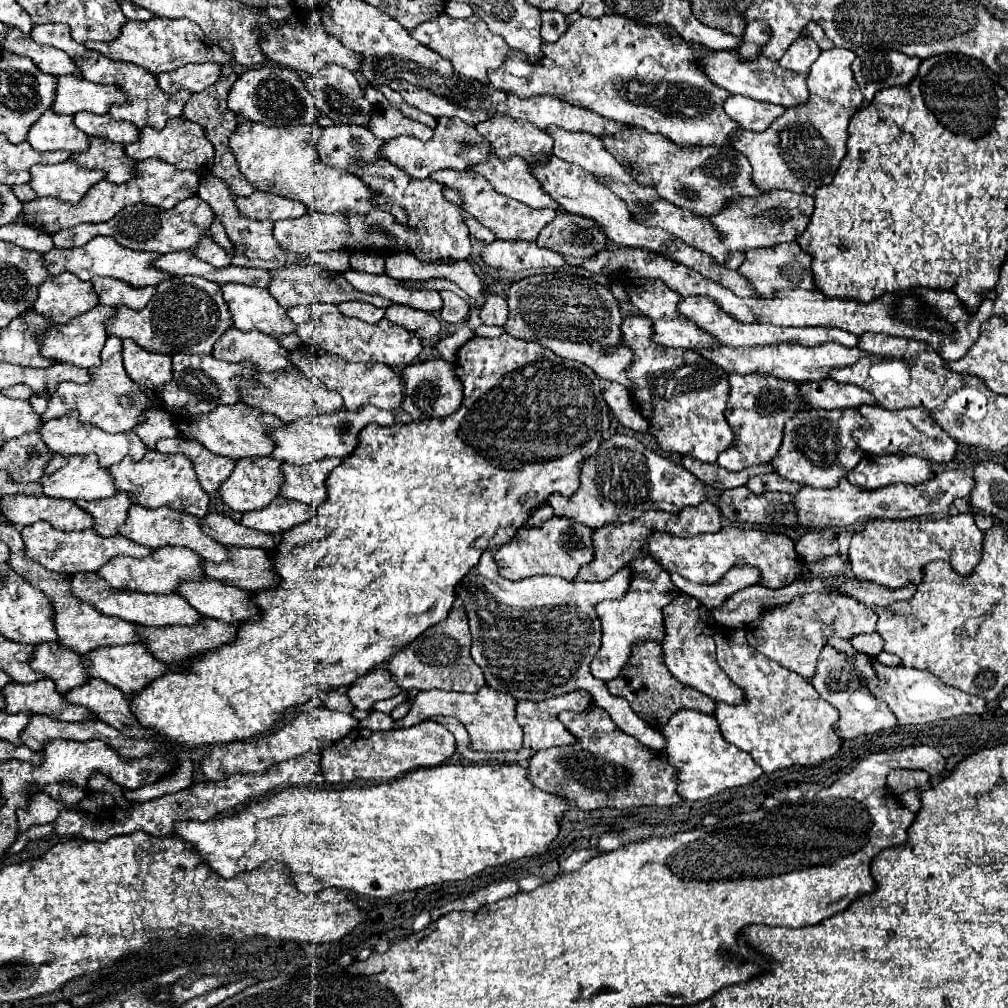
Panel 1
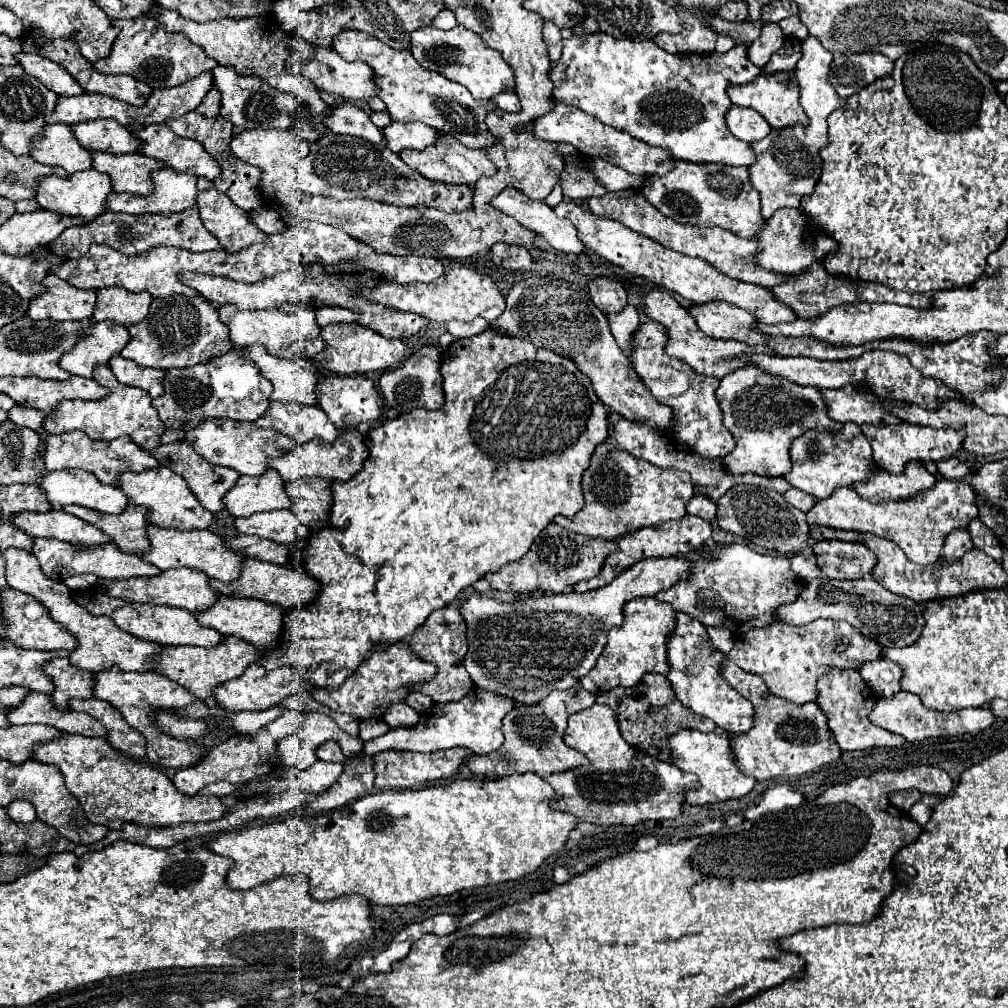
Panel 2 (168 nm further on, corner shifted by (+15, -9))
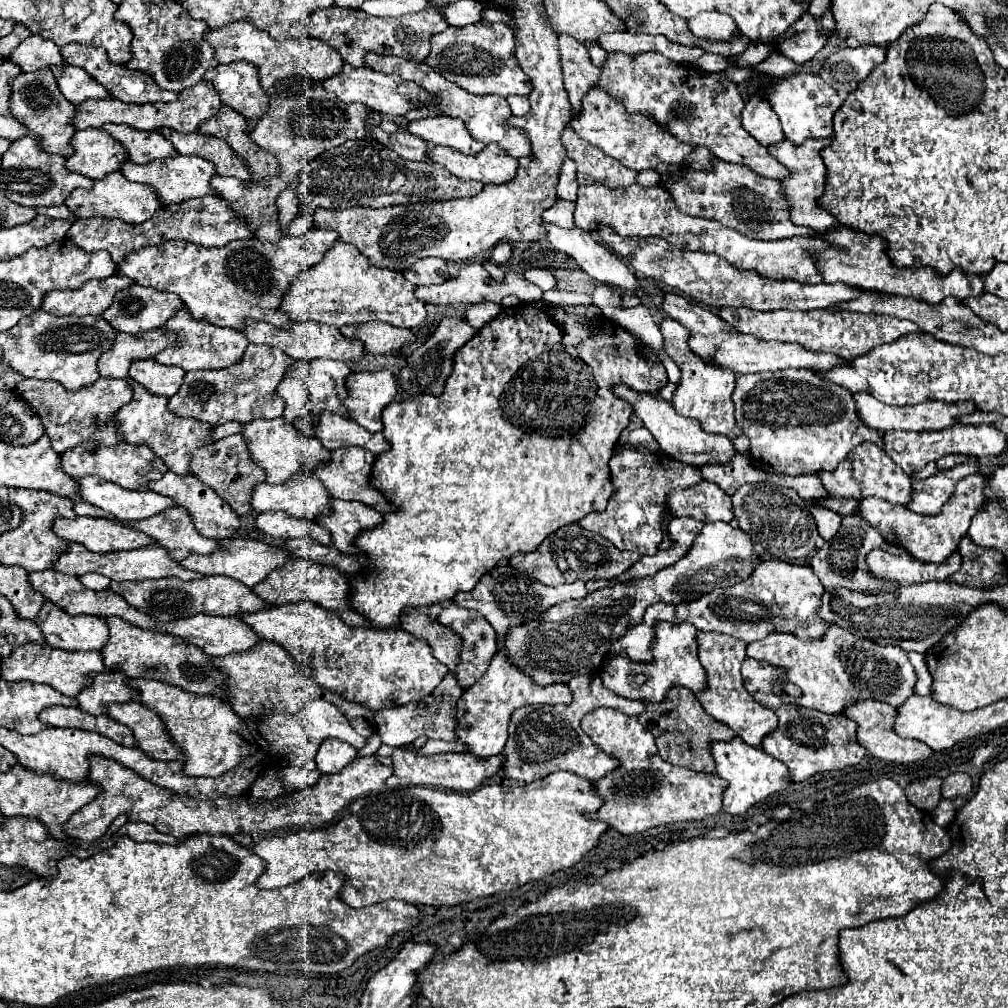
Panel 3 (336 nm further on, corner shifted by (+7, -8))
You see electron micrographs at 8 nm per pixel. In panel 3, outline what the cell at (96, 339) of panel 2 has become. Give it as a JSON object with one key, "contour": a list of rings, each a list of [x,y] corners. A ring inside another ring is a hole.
{"contour":[[[149,331],[149,333],[141,333],[141,337],[133,337],[129,333],[117,333],[117,341],[113,343],[113,349],[109,349],[109,353],[103,353],[97,361],[99,375],[125,379],[131,361],[149,359],[161,349],[175,345],[177,345],[177,337],[173,333]]]}

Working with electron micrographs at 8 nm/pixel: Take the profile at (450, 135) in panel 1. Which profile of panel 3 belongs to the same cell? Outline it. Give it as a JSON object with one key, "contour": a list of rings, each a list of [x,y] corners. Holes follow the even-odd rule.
{"contour":[[[487,145],[477,155],[465,155],[451,147],[429,149],[429,161],[443,165],[461,179],[475,179],[481,183],[507,183],[517,173],[517,159],[509,157],[499,145]]]}

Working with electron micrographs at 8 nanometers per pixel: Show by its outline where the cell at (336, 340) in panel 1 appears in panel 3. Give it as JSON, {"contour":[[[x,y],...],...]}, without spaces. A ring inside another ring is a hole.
{"contour":[[[377,321],[362,323],[355,327],[341,327],[341,333],[347,338],[355,338],[363,342],[365,351],[371,355],[385,355],[397,351],[415,341],[415,335],[409,329],[399,329],[389,323]]]}

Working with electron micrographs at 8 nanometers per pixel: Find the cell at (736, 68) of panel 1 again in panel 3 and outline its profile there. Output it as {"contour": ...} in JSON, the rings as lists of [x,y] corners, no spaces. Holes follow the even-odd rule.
{"contour":[[[793,73],[789,77],[779,79],[777,83],[769,85],[763,91],[765,99],[771,103],[773,111],[777,113],[783,133],[793,143],[803,143],[807,137],[821,139],[831,137],[833,133],[833,113],[839,109],[841,99],[833,87],[829,87],[819,75],[815,73]]]}

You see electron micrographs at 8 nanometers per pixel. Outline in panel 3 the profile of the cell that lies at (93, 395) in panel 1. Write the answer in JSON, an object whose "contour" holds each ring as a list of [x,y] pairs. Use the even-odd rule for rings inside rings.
{"contour":[[[131,381],[131,389],[133,389],[133,399],[115,413],[117,435],[123,441],[133,443],[133,445],[147,443],[153,449],[153,453],[165,461],[169,471],[177,475],[189,475],[189,453],[209,443],[207,437],[211,433],[211,427],[205,423],[193,421],[189,417],[175,417],[167,409],[167,397],[153,395],[135,381]]]}

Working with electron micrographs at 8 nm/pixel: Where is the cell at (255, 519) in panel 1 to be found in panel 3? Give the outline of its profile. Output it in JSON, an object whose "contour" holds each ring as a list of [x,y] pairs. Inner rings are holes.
{"contour":[[[265,511],[259,513],[255,519],[255,527],[271,537],[277,539],[291,539],[291,537],[311,537],[321,545],[331,545],[331,535],[327,529],[319,527],[315,521],[305,521],[291,517],[281,511]]]}

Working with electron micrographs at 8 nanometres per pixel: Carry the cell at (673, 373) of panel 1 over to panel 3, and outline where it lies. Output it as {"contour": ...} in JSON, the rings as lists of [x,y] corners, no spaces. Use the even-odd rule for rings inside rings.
{"contour":[[[665,319],[661,325],[661,335],[663,335],[663,345],[665,345],[665,353],[669,353],[669,357],[675,361],[675,365],[681,371],[681,381],[677,383],[677,389],[673,393],[673,407],[677,409],[677,413],[689,415],[693,419],[697,419],[705,431],[713,431],[713,433],[721,433],[725,437],[729,437],[731,441],[735,437],[741,435],[741,429],[735,425],[733,419],[733,401],[731,401],[731,393],[735,387],[735,373],[725,367],[711,367],[709,363],[705,363],[701,357],[693,355],[687,339],[689,339],[689,329],[683,327],[681,323],[673,321],[673,319]]]}

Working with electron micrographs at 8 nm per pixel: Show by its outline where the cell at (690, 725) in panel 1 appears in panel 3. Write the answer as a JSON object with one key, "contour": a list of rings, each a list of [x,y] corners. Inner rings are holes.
{"contour":[[[733,737],[731,741],[723,741],[723,743],[713,741],[709,751],[717,765],[717,769],[715,769],[717,775],[721,775],[729,783],[727,789],[723,791],[723,811],[725,813],[743,815],[751,805],[759,803],[761,799],[765,799],[771,793],[783,791],[791,783],[787,767],[781,761],[773,759],[759,747],[747,745],[741,737]]]}

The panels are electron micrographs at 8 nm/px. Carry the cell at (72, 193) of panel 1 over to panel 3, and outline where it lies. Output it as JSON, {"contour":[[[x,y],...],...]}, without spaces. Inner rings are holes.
{"contour":[[[119,171],[109,173],[107,177],[99,179],[93,183],[93,189],[75,189],[67,199],[65,205],[75,213],[79,219],[89,219],[89,217],[117,217],[127,223],[143,223],[153,217],[153,213],[161,207],[161,201],[153,193],[151,187],[141,185],[141,183],[131,183],[127,181]]]}

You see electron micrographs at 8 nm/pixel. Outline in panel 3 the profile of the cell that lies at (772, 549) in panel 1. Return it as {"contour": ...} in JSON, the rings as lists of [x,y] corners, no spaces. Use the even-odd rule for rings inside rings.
{"contour":[[[757,561],[753,563],[753,575],[745,581],[727,589],[727,593],[707,593],[705,597],[685,603],[685,605],[651,605],[643,617],[641,625],[629,629],[623,637],[619,637],[609,655],[617,655],[625,651],[633,661],[649,661],[651,659],[651,643],[653,643],[653,625],[657,621],[681,623],[691,621],[701,631],[717,631],[731,637],[739,637],[747,643],[755,639],[765,639],[769,633],[795,633],[801,639],[821,637],[827,621],[817,617],[817,609],[821,605],[823,585],[819,577],[811,571],[809,565],[787,563],[787,561]]]}

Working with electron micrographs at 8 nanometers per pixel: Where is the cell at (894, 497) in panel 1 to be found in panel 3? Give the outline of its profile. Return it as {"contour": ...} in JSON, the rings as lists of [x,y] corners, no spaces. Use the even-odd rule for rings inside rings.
{"contour":[[[985,475],[963,477],[957,483],[949,501],[943,505],[943,511],[939,515],[915,515],[913,511],[909,511],[903,505],[889,505],[889,501],[881,501],[877,497],[861,499],[861,509],[857,509],[857,515],[861,515],[865,521],[869,521],[869,525],[875,525],[875,529],[885,537],[885,541],[905,547],[915,559],[941,563],[959,547],[961,537],[969,529],[971,517],[983,505],[985,479],[987,479]]]}

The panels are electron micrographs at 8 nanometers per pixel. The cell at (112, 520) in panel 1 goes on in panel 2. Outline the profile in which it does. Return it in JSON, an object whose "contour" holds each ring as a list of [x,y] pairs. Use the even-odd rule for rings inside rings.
{"contour":[[[63,506],[63,510],[109,534],[113,542],[125,552],[145,554],[145,550],[149,550],[151,546],[147,538],[149,508],[145,506],[131,506],[129,510],[125,510],[125,514],[101,514],[83,506]]]}

